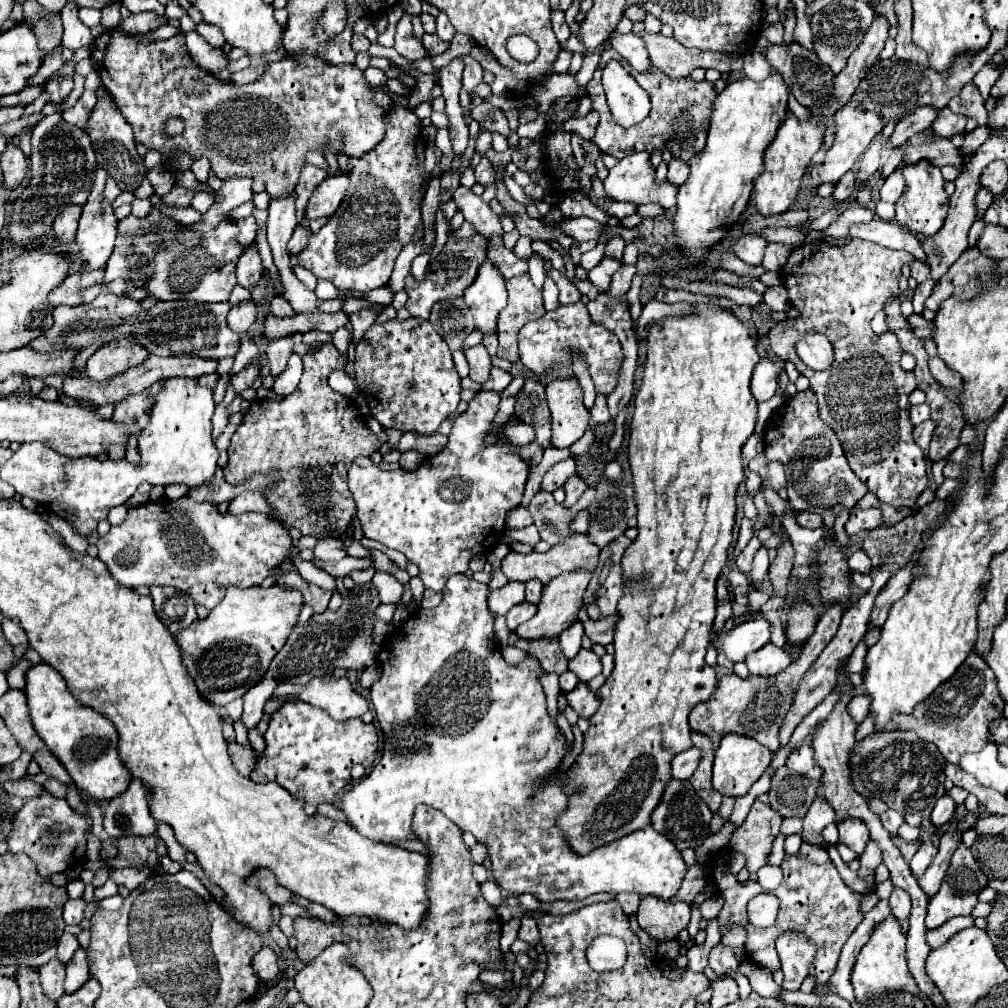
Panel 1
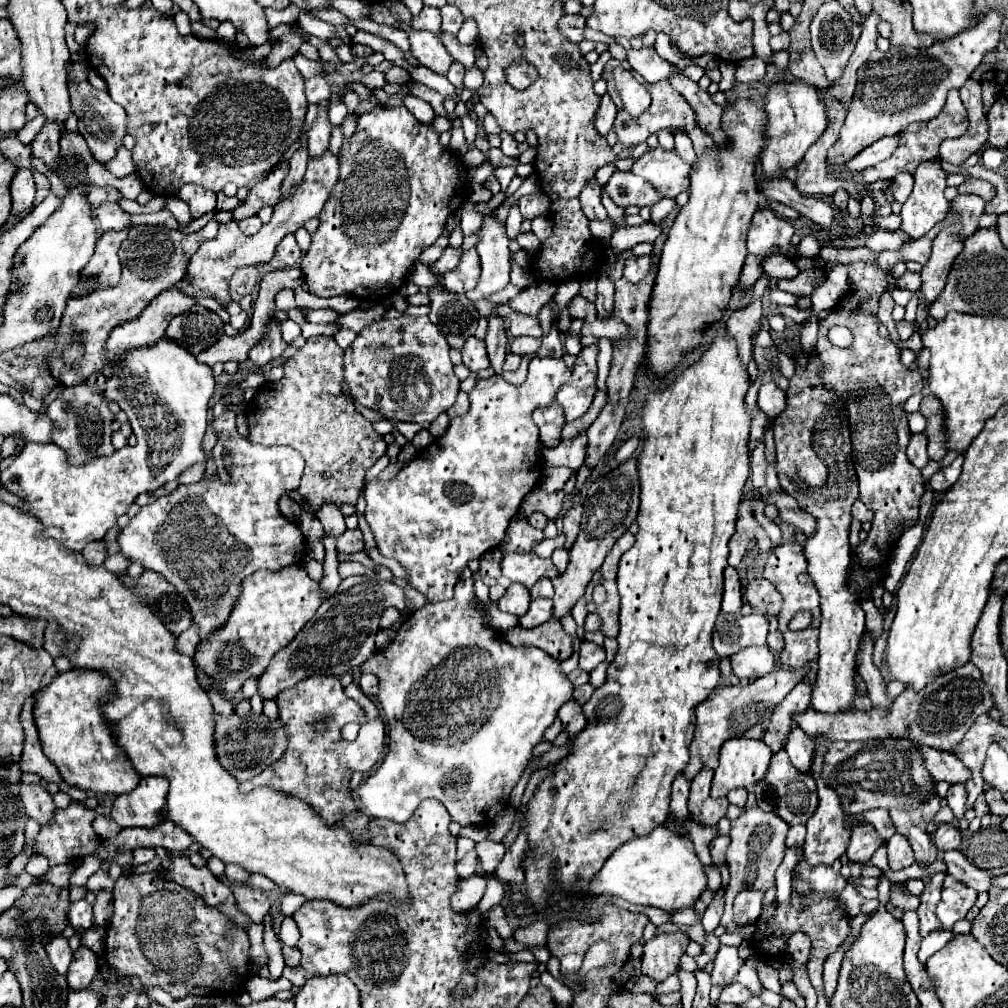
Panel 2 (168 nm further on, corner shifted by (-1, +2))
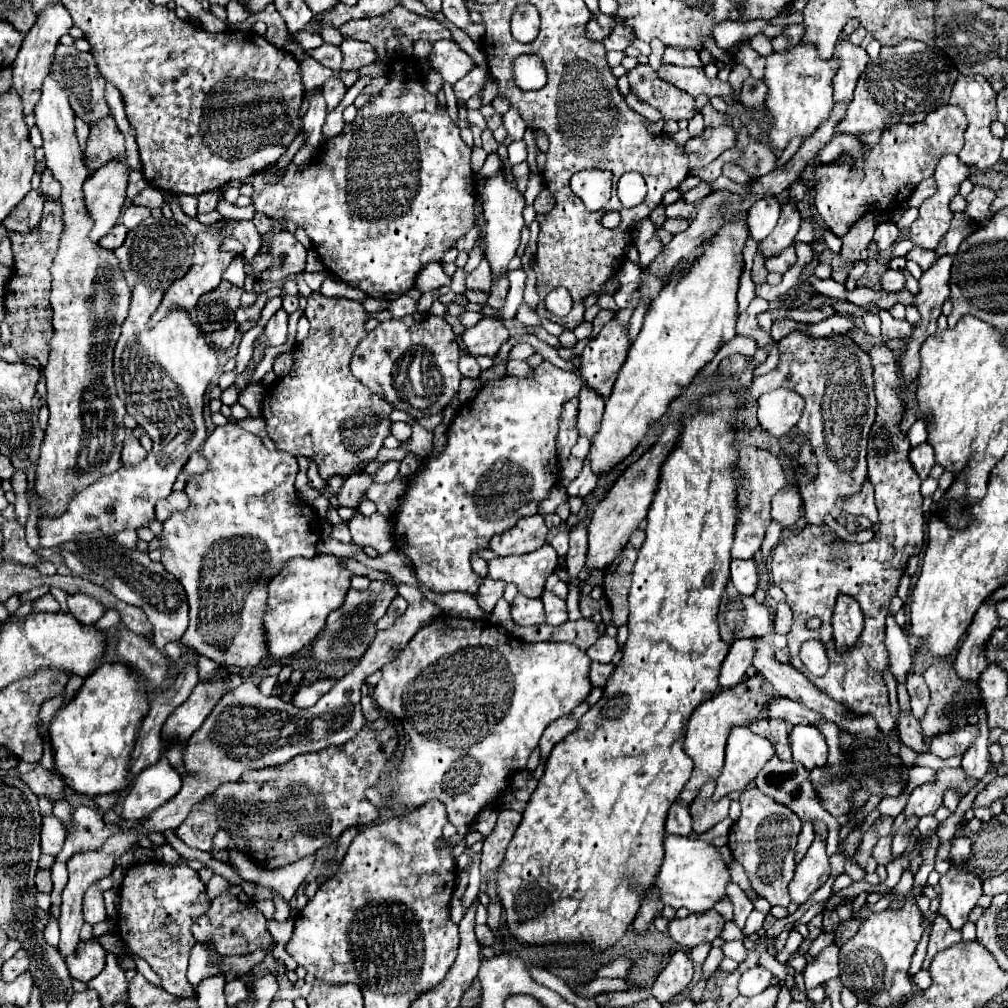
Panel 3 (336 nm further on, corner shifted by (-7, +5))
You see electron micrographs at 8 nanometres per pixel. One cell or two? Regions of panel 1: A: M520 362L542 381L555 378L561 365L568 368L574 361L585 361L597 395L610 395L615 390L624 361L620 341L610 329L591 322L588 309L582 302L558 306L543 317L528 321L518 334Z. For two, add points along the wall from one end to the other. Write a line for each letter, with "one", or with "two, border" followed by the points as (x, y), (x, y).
A: one

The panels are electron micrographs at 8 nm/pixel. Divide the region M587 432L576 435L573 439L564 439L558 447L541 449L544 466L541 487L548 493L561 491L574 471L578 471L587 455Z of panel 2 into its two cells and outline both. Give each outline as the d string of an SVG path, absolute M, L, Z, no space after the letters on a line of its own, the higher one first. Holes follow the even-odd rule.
M581 432L573 439L564 439L558 447L541 449L544 469L564 466L578 471L586 458L587 446L587 432Z
M552 467L544 469L543 480L541 480L541 487L548 493L554 491L561 491L562 487L566 485L566 481L570 479L573 470L568 467Z

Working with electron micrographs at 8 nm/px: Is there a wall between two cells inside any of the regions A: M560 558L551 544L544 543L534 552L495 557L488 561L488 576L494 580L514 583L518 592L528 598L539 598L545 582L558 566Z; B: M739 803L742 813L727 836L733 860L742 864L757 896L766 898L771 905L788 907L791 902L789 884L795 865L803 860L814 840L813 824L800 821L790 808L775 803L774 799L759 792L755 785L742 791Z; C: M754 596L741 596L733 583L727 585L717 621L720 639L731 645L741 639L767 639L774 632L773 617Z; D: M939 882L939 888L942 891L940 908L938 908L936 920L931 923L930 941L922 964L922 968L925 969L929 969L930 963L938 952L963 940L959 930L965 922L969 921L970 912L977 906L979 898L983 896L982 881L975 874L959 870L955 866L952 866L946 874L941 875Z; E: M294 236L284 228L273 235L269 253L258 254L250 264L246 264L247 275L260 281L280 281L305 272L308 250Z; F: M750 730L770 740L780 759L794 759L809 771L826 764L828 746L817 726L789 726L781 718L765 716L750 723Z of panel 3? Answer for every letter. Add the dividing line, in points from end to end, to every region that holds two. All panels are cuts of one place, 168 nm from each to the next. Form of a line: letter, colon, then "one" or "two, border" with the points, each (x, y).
A: one
B: two, border (803, 823), (796, 837), (793, 856), (796, 863)
C: one
D: two, border (938, 914), (942, 915), (952, 927), (958, 930)
E: one
F: two, border (790, 726), (788, 739), (791, 758)

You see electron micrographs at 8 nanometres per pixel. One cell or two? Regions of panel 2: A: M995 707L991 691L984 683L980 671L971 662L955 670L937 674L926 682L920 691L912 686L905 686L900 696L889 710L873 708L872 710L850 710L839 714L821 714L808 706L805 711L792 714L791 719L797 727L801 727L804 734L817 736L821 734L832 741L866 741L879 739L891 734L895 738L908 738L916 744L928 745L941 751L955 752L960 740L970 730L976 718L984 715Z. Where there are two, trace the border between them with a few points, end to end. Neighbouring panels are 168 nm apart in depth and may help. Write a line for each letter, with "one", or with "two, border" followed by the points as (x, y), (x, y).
A: one

